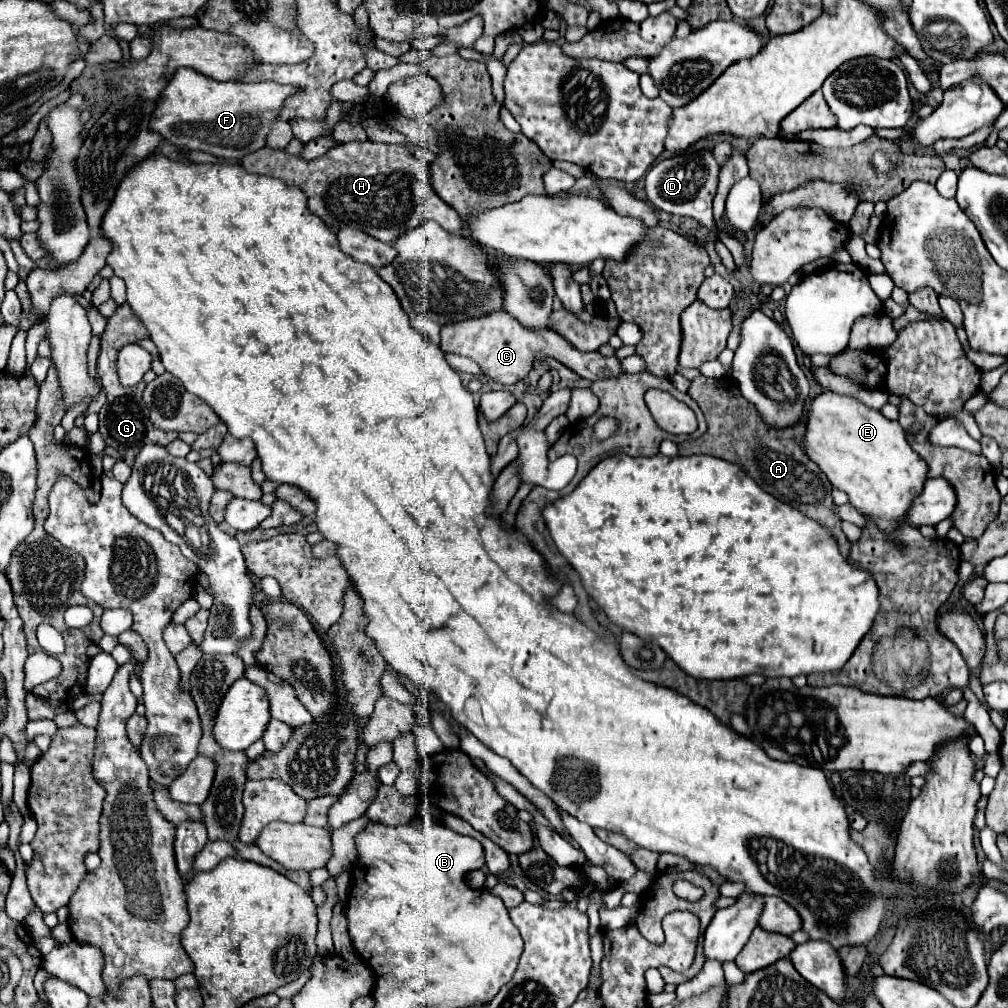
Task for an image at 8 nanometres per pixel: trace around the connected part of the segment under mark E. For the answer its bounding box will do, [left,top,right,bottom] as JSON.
[801,391,927,533]

